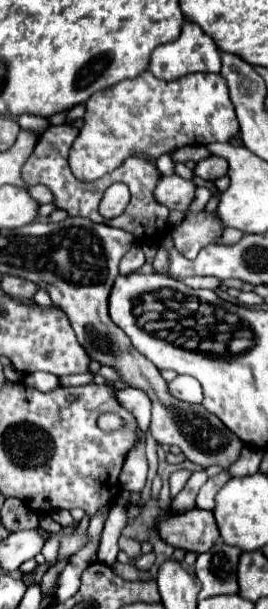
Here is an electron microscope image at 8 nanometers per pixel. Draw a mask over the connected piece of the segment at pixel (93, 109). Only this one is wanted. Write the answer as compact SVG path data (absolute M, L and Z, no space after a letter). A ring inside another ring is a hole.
M145 71L133 81L121 81L121 85L113 85L113 89L103 89L101 93L93 93L93 97L89 97L85 103L83 127L79 129L79 137L69 151L69 167L79 181L89 183L115 171L125 159L139 153L157 159L163 153L173 153L187 145L209 145L215 141L227 143L237 133L239 123L235 117L235 107L229 99L227 81L219 73L193 73L167 83Z

